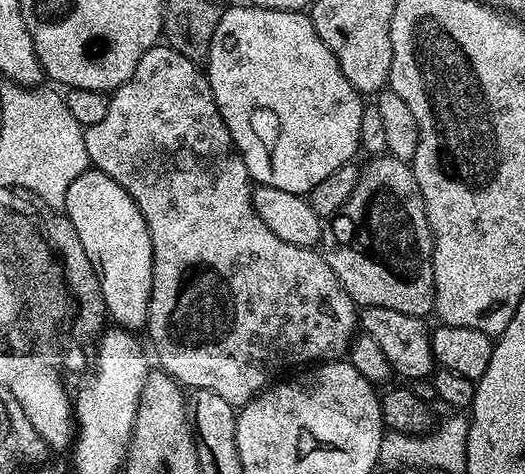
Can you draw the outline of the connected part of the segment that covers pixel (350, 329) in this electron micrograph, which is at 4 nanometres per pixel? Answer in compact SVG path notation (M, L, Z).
M158 42L154 44L151 50L147 50L147 54L143 54L143 58L139 58L139 66L135 66L135 74L131 74L131 78L127 78L127 82L123 82L118 88L113 89L109 96L107 115L105 115L101 121L95 122L95 126L85 129L85 145L87 146L90 165L92 165L96 171L107 174L107 178L119 182L119 186L123 186L123 190L127 190L127 194L131 194L135 206L139 206L139 210L147 222L147 230L151 234L151 246L153 247L153 289L151 290L151 298L149 299L149 322L147 325L147 333L149 332L150 338L153 339L153 348L157 351L158 358L161 359L160 367L168 376L172 376L178 384L189 390L195 388L198 388L199 390L212 390L213 393L219 394L219 398L225 399L227 403L234 406L244 406L274 379L272 376L275 375L280 368L285 368L288 364L305 364L301 366L309 366L314 362L339 360L348 353L349 346L352 344L353 337L359 328L358 305L354 304L353 300L347 294L347 290L339 282L335 270L331 270L331 266L325 261L324 255L322 255L320 251L314 250L313 248L291 246L291 242L283 242L283 238L278 238L275 234L271 234L271 230L267 230L267 222L263 222L263 218L259 218L259 214L253 205L254 181L249 179L249 171L243 162L243 158L239 154L239 150L235 146L235 142L231 138L231 130L227 130L227 122L223 122L223 118L219 114L219 106L211 94L209 78L203 71L202 65L191 62L187 58L183 58L183 54L179 54L175 49L169 47L168 43Z

